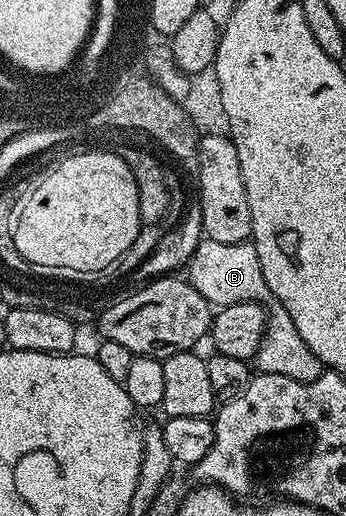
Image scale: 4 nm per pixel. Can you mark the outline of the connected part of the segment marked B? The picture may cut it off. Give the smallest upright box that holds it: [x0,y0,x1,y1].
[187,238,323,382]

